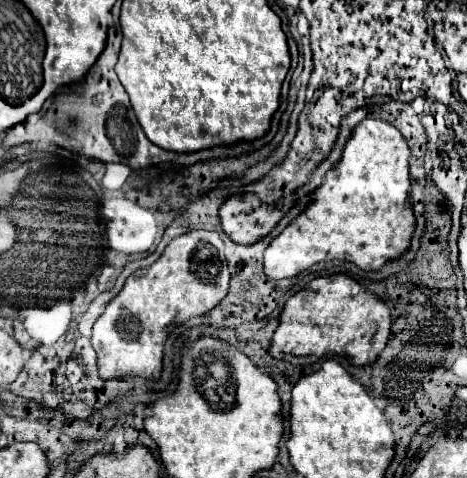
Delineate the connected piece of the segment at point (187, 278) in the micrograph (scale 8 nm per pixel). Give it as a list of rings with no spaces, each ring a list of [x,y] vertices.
[[[195,230],[171,240],[153,266],[127,278],[123,290],[95,322],[91,342],[97,352],[99,378],[141,376],[159,380],[167,328],[181,326],[213,310],[229,294],[229,280],[231,274],[223,252],[223,240],[217,232]]]

